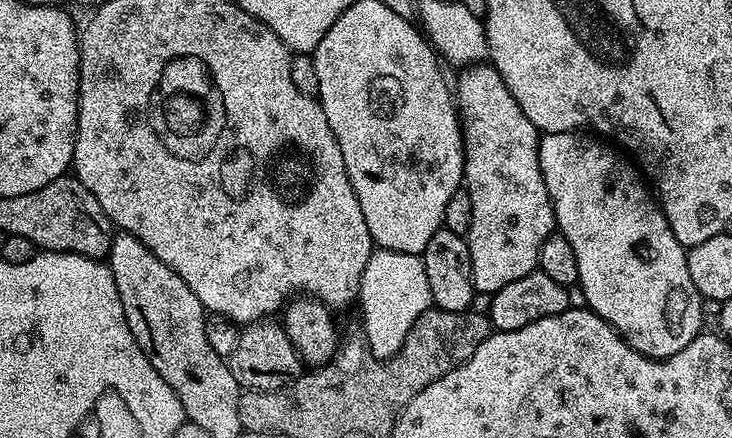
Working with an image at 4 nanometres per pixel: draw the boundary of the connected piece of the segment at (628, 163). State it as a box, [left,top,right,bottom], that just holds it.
[538,131,705,360]

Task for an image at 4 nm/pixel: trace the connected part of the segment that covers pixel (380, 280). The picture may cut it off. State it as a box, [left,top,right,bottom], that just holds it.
[359,249,433,360]

